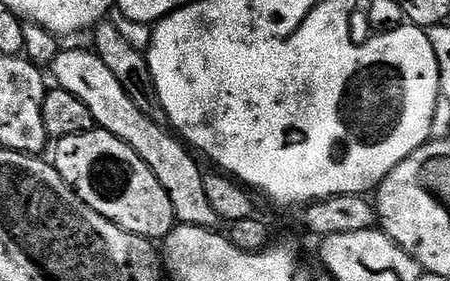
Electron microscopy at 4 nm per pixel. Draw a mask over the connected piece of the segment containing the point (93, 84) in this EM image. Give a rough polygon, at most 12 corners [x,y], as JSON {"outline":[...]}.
{"outline":[[96,51],[57,55],[56,87],[147,162],[178,225],[220,229],[198,157],[131,102]]}

